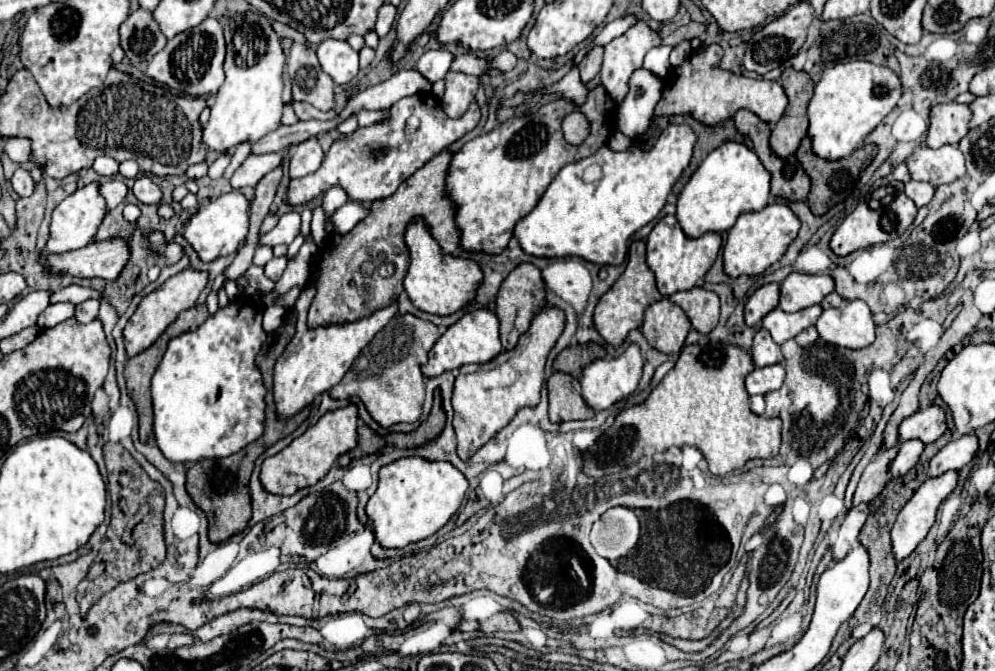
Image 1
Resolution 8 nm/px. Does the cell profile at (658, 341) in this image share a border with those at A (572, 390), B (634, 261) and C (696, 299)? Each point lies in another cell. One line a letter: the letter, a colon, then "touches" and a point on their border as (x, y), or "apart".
A: apart
B: touches (646, 309)
C: touches (682, 310)

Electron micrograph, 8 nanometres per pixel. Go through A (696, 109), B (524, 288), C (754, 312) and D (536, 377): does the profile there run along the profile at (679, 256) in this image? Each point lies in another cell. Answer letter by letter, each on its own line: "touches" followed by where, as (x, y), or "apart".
A: apart
B: apart
C: apart
D: apart

